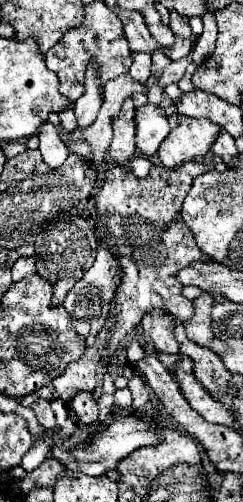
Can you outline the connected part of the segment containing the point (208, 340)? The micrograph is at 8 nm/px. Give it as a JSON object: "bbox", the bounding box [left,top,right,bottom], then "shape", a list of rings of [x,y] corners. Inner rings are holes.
{"bbox":[184,294,226,352],"shape":[[[202,294],[194,300],[194,318],[188,320],[184,326],[186,326],[186,336],[200,344],[200,346],[206,346],[210,348],[212,352],[224,352],[226,350],[226,342],[216,338],[214,336],[214,330],[212,330],[212,296],[210,294]]]}

